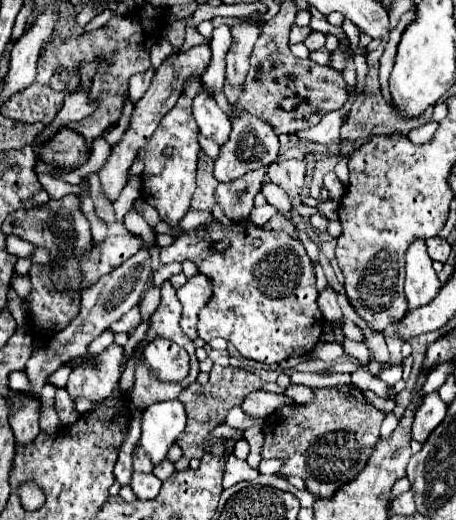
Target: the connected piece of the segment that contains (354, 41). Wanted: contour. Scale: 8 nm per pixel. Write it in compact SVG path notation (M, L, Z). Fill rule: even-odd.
M346 18L346 20L342 22L342 30L344 30L344 34L348 36L350 41L350 49L353 54L366 54L366 48L359 46L360 30L356 28L356 24L354 24L354 22L350 22L350 20Z

